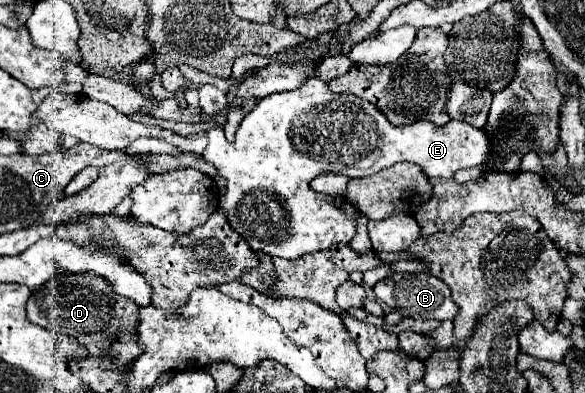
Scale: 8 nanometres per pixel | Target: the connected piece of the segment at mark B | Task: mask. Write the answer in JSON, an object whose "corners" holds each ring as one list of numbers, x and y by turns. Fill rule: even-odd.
{"corners":[[393,273,385,277,383,281,379,281,373,287,373,293,379,301,387,303,395,311,399,311,403,317,411,317,411,319,445,321,445,319,455,319,455,315,459,313,459,307,455,305,449,287,439,277,433,277,429,273]]}

